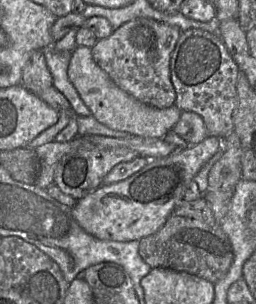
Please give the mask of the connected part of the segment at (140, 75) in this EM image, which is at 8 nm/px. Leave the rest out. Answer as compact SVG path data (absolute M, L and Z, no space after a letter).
M138 18L114 30L111 36L92 47L95 62L120 87L139 101L163 109L175 104L170 61L182 31L151 18Z

